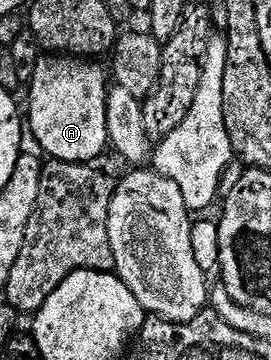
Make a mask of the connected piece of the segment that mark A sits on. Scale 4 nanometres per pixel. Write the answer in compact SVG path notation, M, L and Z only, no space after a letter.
M65 54L44 58L32 72L32 89L28 92L26 124L31 139L33 136L40 143L39 151L52 160L92 164L110 148L106 120L109 73L105 65L103 68L100 62L88 58Z

